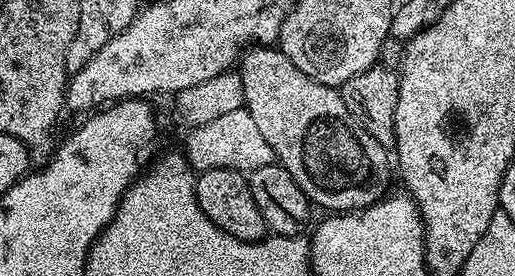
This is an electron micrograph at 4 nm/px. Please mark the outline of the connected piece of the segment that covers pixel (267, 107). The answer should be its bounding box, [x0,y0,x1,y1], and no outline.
[238,45,390,214]

